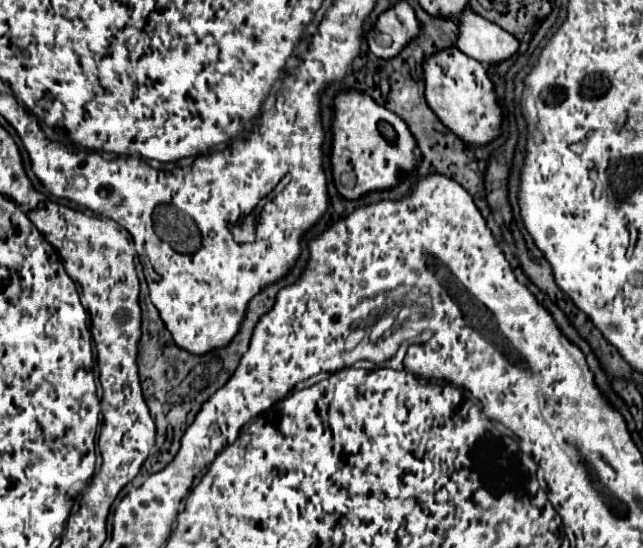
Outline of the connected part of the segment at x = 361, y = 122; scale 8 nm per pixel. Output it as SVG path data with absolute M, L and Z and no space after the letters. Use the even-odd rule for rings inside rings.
M357 89L339 91L333 99L333 109L335 115L331 123L331 173L335 187L343 197L357 199L367 191L389 189L399 181L401 171L409 173L415 169L415 139L401 117L377 105L367 93ZM381 121L387 121L395 129L395 143L389 143L381 137L377 129Z

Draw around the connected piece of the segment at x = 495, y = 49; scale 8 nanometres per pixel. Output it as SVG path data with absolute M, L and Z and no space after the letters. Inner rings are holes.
M471 5L459 15L461 35L457 47L481 63L499 63L519 49L519 41L499 25L477 15Z

